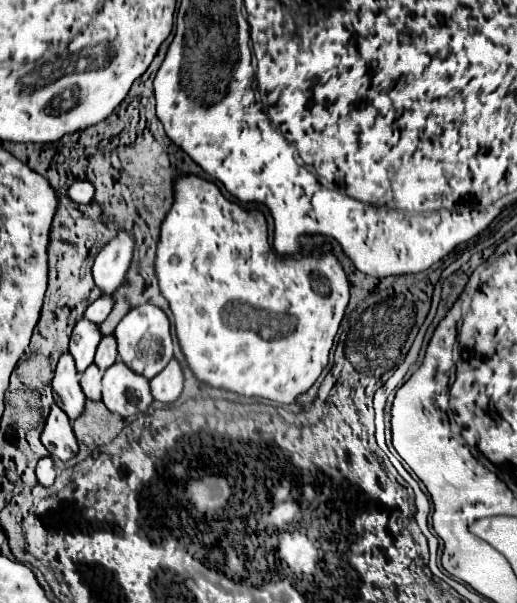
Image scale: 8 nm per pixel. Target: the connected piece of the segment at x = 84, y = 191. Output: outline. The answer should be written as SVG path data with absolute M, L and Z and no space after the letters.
M83 180L83 182L73 182L67 190L67 196L77 202L77 204L89 204L93 200L93 194L95 194L95 188L91 186L91 182Z

